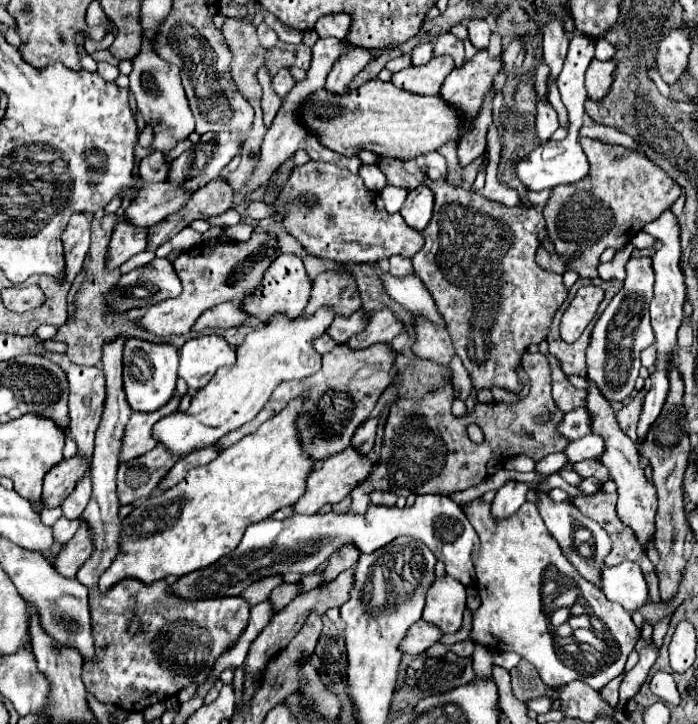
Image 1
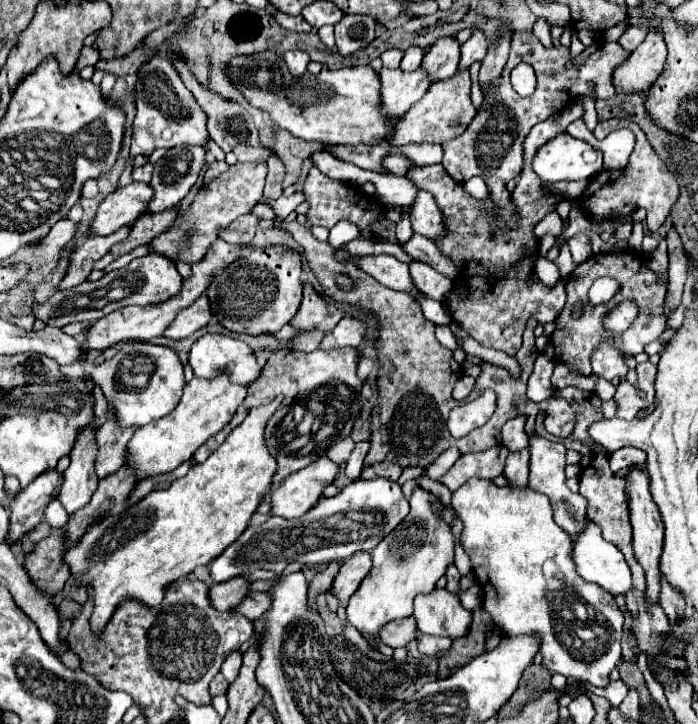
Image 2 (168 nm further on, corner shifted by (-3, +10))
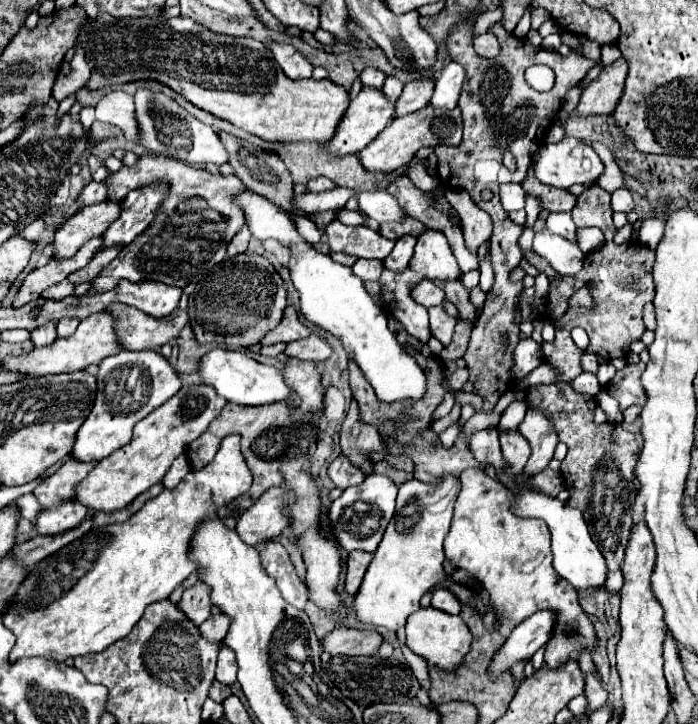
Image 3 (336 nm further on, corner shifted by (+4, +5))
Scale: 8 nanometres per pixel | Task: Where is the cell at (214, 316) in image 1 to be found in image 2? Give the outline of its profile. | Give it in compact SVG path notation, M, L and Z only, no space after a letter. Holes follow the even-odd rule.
M207 295L199 297L199 301L195 301L191 307L183 309L183 313L179 313L179 317L175 317L175 321L169 325L167 333L163 333L165 337L171 339L183 339L189 337L191 333L195 333L197 329L205 327L213 317L211 311L211 303L207 299Z

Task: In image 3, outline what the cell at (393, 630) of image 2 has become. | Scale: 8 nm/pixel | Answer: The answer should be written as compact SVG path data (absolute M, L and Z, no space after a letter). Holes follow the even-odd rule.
M336 626L320 640L320 646L330 656L372 656L378 652L382 636L374 630L356 630Z

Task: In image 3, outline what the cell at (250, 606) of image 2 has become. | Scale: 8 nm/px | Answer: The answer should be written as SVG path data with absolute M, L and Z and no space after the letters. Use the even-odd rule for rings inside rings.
M222 614L218 616L210 616L208 620L204 620L200 626L198 626L200 634L208 640L208 642L220 642L228 630L228 618L224 618Z

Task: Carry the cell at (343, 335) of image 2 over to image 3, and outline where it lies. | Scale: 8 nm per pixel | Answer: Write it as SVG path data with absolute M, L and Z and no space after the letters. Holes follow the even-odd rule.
M310 334L304 340L288 342L284 348L284 358L296 358L296 360L308 360L308 362L322 362L330 356L330 346L320 336Z

